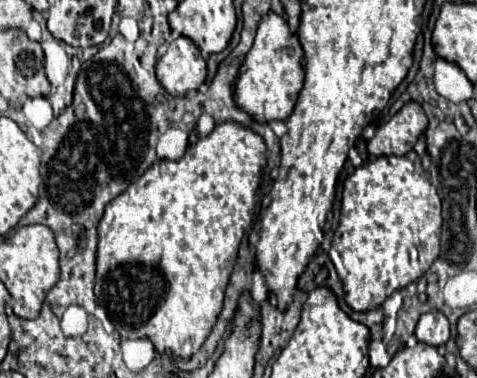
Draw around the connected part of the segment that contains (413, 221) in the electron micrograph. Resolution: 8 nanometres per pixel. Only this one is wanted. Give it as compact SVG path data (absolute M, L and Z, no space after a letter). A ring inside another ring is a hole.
M408 152L406 156L372 158L356 168L344 182L340 224L328 252L346 292L346 304L356 312L372 310L378 308L392 292L416 282L438 258L441 228L441 198L430 184L416 152Z

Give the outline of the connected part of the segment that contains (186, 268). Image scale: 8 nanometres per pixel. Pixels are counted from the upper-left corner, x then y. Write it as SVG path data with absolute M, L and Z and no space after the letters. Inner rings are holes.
M222 122L218 124L208 136L200 138L196 144L192 144L186 154L180 160L156 160L134 184L126 188L120 196L116 196L104 210L104 216L98 226L98 256L96 256L96 300L106 310L108 318L114 322L114 328L120 338L138 338L138 336L150 336L154 340L156 352L164 354L166 350L172 350L174 358L190 358L208 338L212 326L216 324L216 318L222 310L224 302L224 290L228 286L238 246L244 236L246 226L252 222L252 210L256 206L256 190L262 180L262 170L266 166L266 144L260 134L252 132L250 128L238 124L238 122Z

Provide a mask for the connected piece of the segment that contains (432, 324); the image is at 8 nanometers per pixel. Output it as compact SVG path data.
M438 310L426 312L416 324L416 338L430 346L442 346L450 338L450 324Z

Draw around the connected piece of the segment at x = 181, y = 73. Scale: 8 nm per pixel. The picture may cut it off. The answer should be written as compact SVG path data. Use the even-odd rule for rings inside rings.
M180 36L170 42L164 56L158 58L156 76L168 94L186 96L206 80L206 62L198 46L190 38Z

